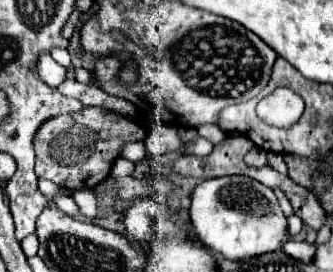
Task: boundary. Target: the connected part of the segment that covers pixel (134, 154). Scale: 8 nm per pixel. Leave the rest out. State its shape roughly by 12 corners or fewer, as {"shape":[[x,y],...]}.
{"shape":[[143,141],[125,144],[123,158],[137,162],[145,158],[147,152]]}

